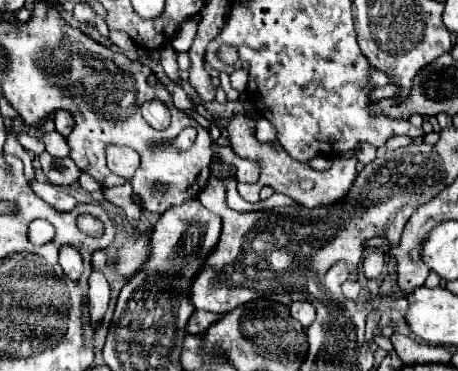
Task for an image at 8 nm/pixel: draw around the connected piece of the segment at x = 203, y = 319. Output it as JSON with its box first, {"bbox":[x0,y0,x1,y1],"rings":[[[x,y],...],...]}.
{"bbox":[187,311,219,335],"rings":[[[195,311],[191,315],[191,321],[187,321],[187,333],[189,335],[199,335],[203,331],[209,329],[211,323],[215,323],[219,317],[215,313],[209,313],[209,311]]]}

